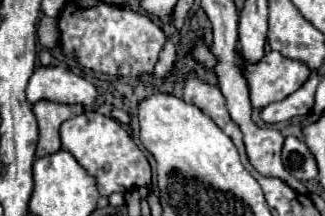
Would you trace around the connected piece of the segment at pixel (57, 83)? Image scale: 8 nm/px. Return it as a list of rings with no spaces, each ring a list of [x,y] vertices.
[[[40,66],[30,78],[26,88],[26,98],[30,104],[38,100],[56,100],[60,104],[80,104],[90,108],[96,104],[98,92],[94,84],[76,76],[68,68],[62,66]]]

